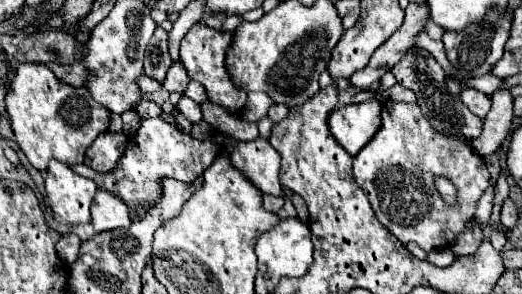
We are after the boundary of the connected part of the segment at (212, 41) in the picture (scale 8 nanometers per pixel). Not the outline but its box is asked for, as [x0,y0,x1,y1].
[181,22,247,114]

